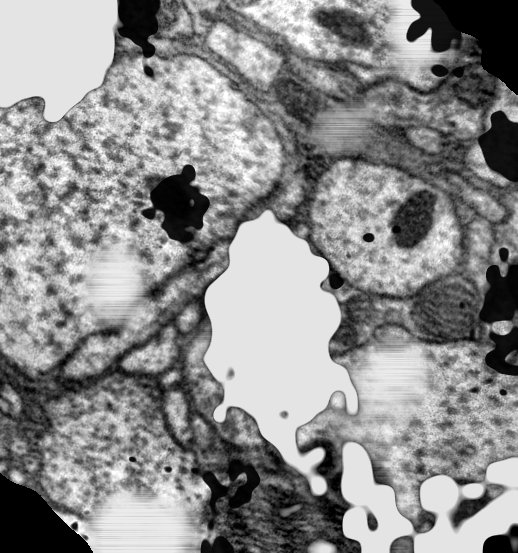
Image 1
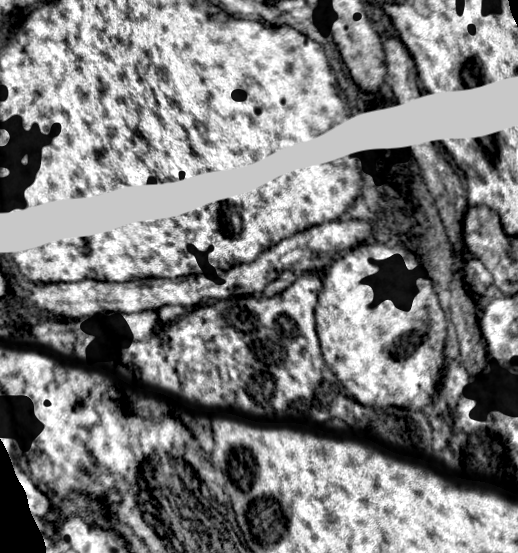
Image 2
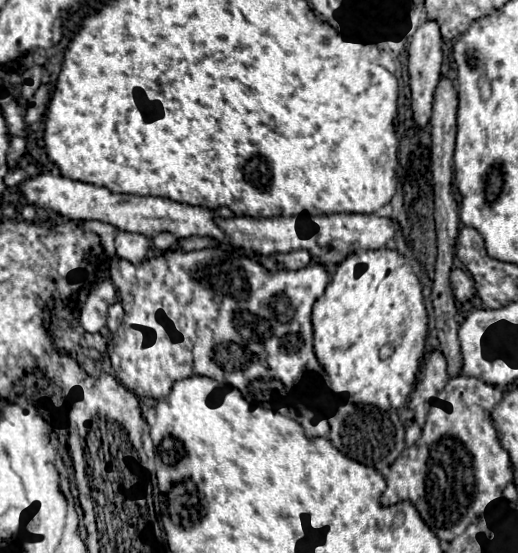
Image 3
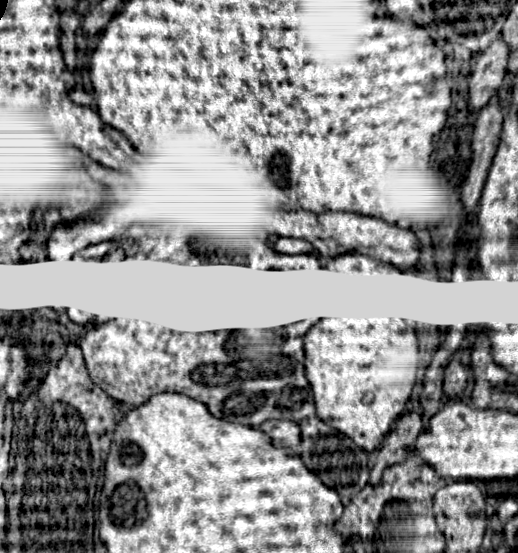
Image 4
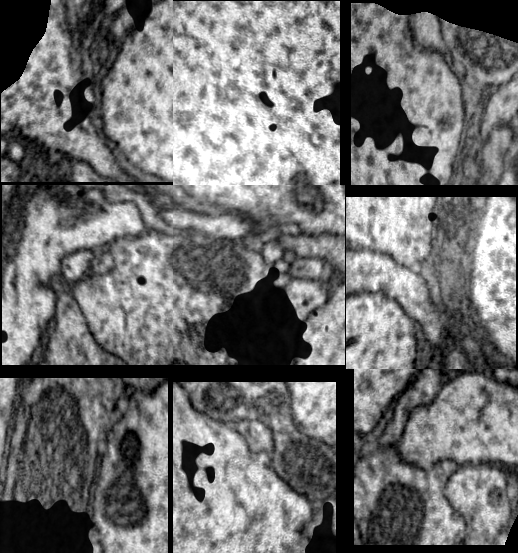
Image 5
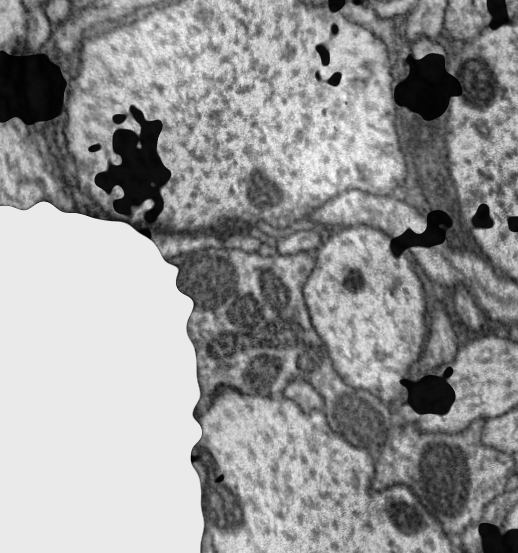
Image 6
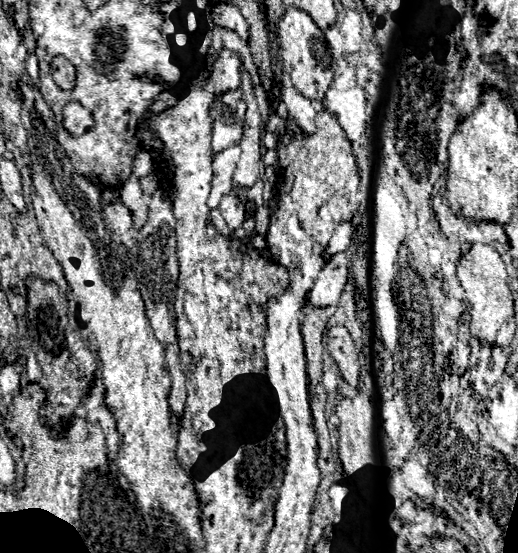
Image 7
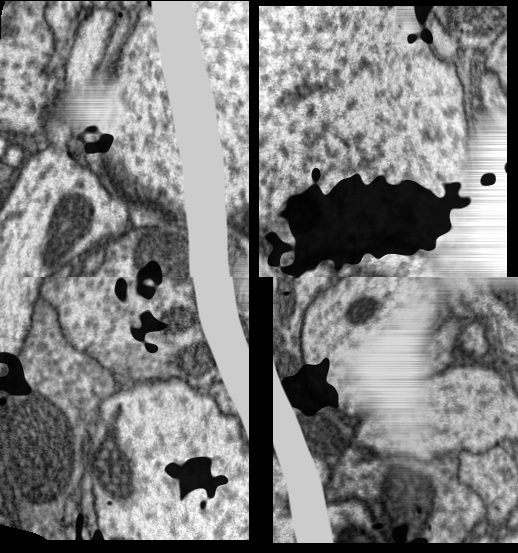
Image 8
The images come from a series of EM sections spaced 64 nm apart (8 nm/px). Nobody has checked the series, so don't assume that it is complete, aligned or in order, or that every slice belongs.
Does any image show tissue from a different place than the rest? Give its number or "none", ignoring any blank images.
7

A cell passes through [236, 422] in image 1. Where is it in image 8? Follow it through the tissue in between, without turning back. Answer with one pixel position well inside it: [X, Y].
[172, 297]

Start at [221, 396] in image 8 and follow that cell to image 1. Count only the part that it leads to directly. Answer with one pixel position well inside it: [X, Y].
[395, 336]

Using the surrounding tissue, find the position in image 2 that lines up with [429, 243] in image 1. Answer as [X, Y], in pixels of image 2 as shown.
[415, 371]

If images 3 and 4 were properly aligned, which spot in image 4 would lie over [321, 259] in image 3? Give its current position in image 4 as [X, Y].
[319, 251]

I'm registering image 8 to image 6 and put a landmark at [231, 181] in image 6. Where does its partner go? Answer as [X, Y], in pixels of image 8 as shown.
[273, 177]

